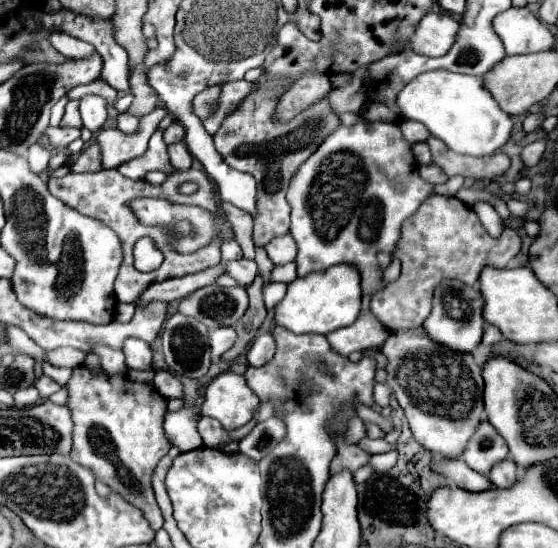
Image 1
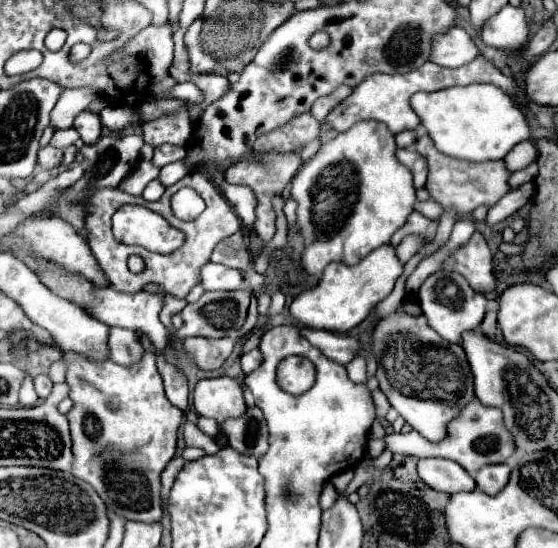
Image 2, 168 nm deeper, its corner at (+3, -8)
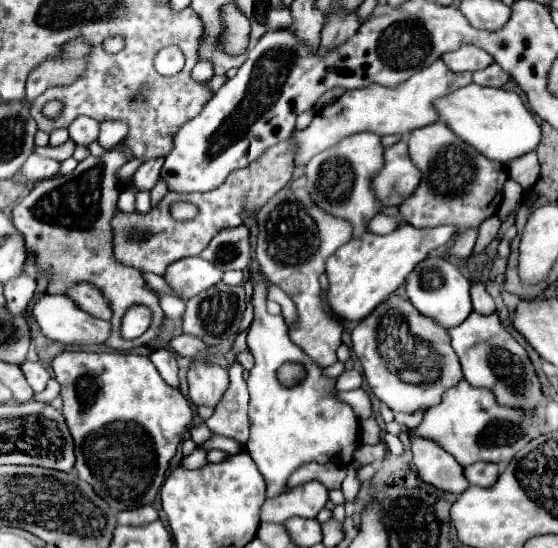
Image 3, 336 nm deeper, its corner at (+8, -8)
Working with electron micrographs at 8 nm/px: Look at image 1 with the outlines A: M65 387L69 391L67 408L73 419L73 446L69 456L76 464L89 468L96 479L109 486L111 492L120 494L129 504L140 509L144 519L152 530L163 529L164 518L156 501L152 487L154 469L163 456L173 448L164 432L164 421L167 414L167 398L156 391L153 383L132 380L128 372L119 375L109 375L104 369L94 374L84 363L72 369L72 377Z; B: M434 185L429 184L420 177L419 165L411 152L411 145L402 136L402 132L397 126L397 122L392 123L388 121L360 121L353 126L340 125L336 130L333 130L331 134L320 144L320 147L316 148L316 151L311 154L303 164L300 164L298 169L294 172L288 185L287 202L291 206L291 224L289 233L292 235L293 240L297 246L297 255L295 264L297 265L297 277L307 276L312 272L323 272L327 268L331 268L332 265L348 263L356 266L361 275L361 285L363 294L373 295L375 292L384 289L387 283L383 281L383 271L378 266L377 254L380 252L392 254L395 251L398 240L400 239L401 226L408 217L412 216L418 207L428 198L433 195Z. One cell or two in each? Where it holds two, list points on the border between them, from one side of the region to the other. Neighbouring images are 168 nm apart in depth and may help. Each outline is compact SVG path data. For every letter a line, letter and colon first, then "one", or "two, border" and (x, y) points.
A: one
B: one

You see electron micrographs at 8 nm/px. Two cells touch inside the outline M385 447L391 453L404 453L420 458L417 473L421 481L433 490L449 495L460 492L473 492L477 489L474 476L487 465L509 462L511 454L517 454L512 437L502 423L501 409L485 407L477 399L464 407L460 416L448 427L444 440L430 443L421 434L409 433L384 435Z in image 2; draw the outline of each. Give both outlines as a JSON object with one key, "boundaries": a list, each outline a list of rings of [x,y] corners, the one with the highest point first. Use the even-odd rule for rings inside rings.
{"boundaries":[[[[477,399],[464,407],[460,416],[448,427],[448,435],[444,440],[430,443],[421,434],[411,430],[409,433],[384,435],[385,447],[391,453],[404,453],[416,458],[438,457],[453,460],[460,464],[471,477],[487,465],[509,462],[511,454],[517,454],[512,437],[502,423],[501,409],[485,407]]],[[[438,457],[422,458],[417,461],[416,467],[421,481],[438,492],[452,495],[477,489],[474,477],[453,460]]]]}

